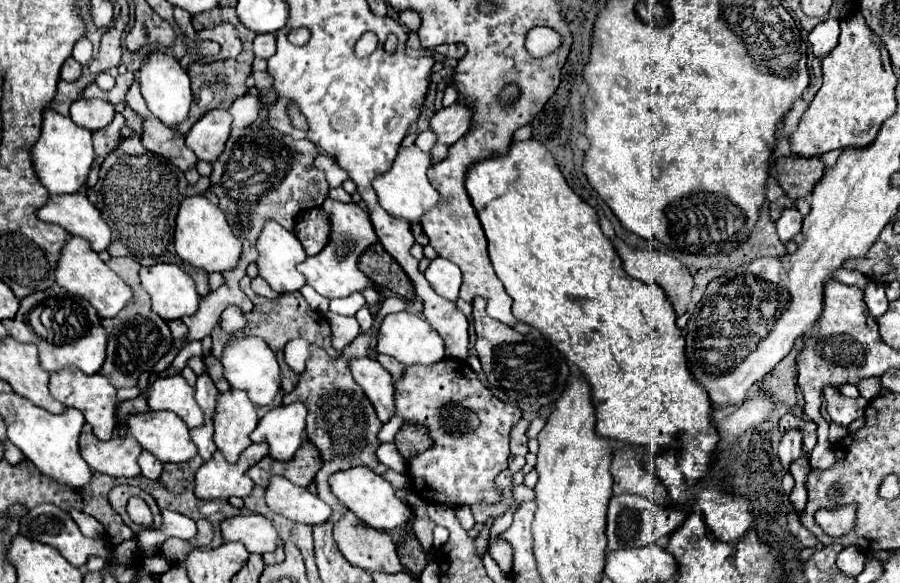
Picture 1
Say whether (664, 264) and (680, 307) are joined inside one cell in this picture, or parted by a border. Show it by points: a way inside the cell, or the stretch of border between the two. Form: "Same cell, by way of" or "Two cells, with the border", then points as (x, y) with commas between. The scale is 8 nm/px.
Same cell, by way of (671, 286)

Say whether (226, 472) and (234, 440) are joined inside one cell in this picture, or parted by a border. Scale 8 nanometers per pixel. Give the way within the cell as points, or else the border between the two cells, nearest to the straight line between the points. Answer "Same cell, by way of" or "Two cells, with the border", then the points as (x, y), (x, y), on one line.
Two cells, with the border (217, 450), (220, 451), (222, 455), (224, 455), (228, 463), (237, 463), (239, 456), (242, 454), (242, 451), (245, 451), (253, 442)

